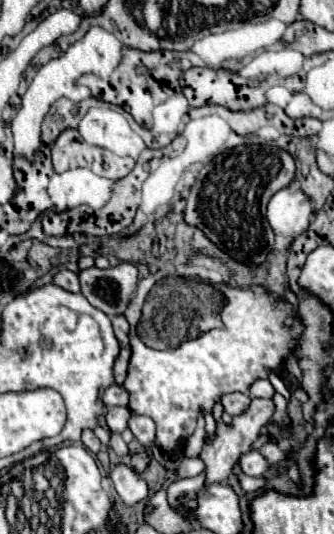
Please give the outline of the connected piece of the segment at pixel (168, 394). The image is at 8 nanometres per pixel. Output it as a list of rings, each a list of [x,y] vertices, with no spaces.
[[[151,273],[141,279],[124,313],[130,325],[129,341],[133,355],[123,385],[131,395],[129,409],[135,415],[151,417],[157,425],[159,447],[167,453],[175,453],[177,445],[193,435],[197,417],[201,417],[203,411],[211,411],[213,405],[221,401],[221,395],[235,391],[247,393],[253,381],[267,379],[269,373],[277,373],[285,381],[285,361],[289,355],[297,353],[305,325],[297,313],[297,305],[283,297],[269,291],[257,295],[251,289],[225,285],[225,297],[229,297],[229,305],[225,305],[221,313],[225,329],[211,329],[197,337],[197,341],[185,341],[185,345],[179,345],[177,349],[157,351],[141,345],[136,325],[149,289],[160,278],[159,273]]]

